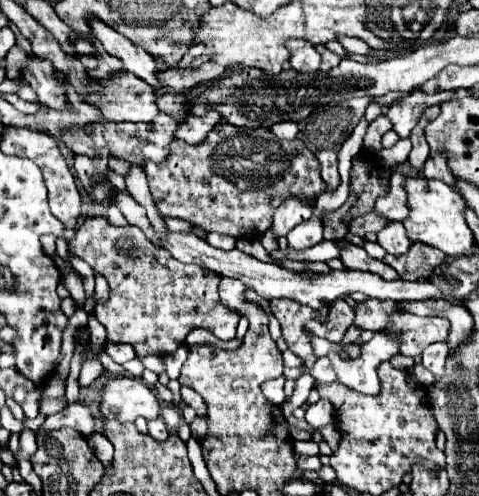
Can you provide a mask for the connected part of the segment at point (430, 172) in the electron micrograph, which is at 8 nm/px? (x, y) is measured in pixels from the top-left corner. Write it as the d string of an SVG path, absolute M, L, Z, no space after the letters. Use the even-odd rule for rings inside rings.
M432 156L430 160L426 160L424 164L424 170L422 170L422 176L426 180L444 180L446 184L456 184L456 178L450 174L448 166L446 166L446 158L444 156Z

